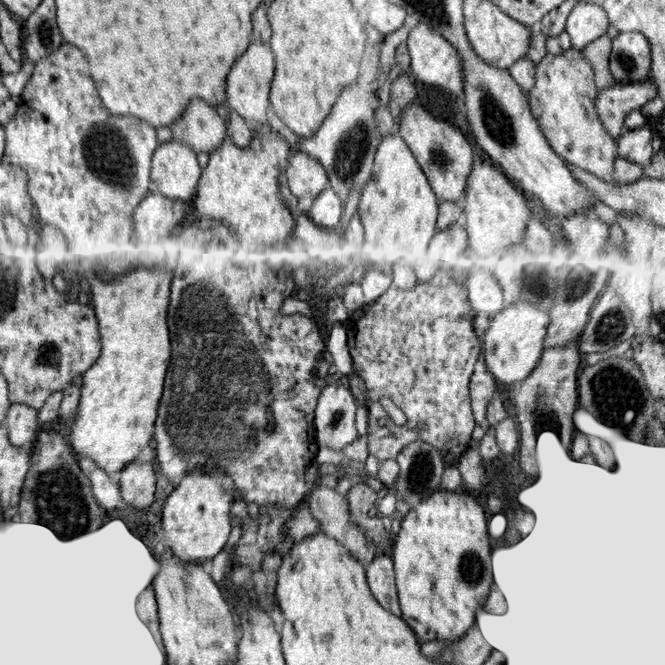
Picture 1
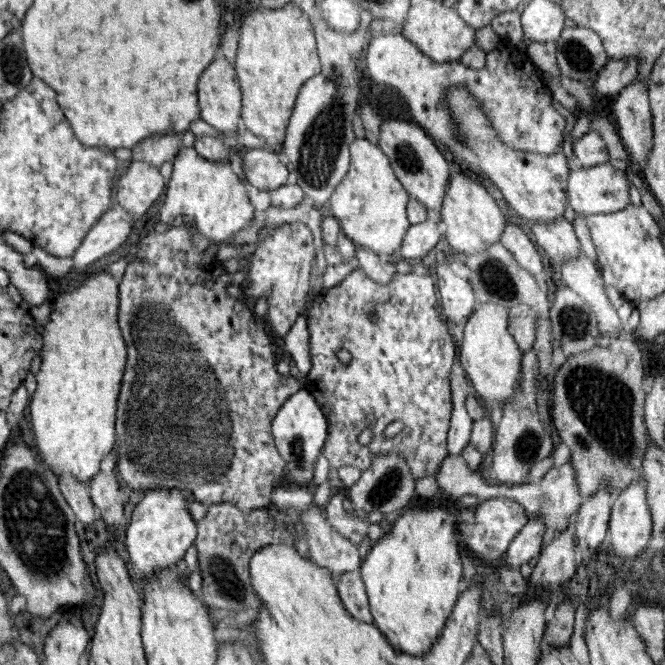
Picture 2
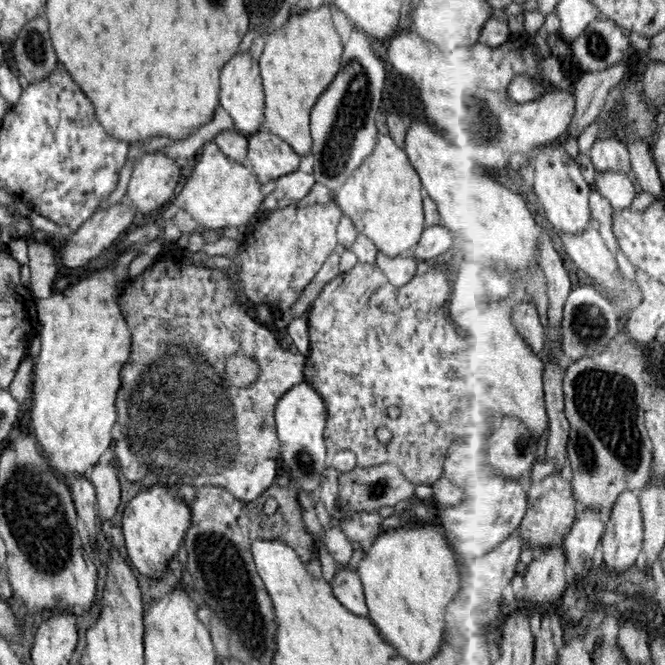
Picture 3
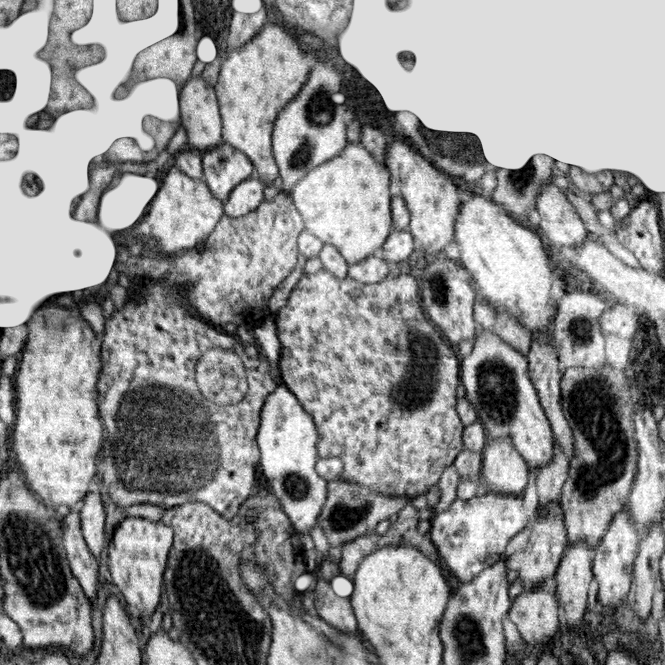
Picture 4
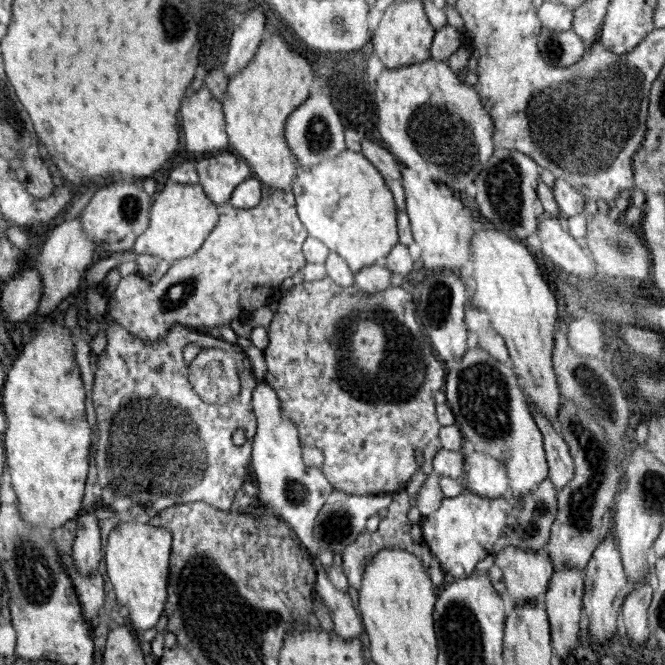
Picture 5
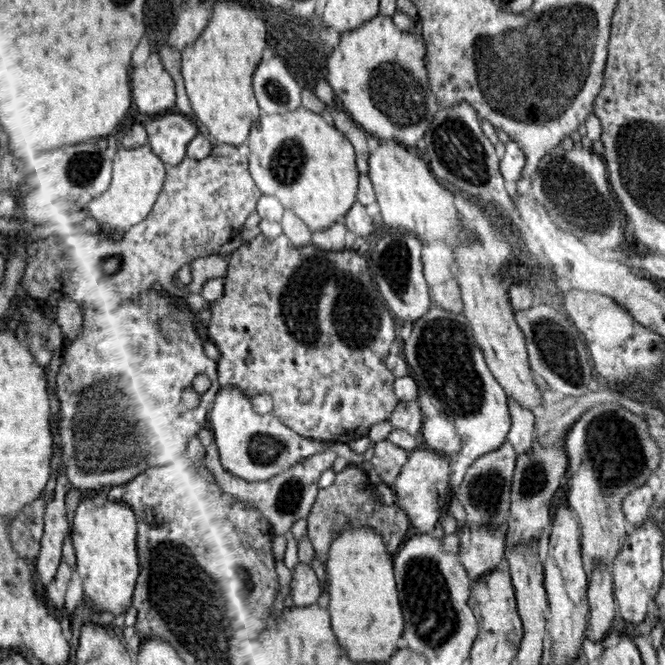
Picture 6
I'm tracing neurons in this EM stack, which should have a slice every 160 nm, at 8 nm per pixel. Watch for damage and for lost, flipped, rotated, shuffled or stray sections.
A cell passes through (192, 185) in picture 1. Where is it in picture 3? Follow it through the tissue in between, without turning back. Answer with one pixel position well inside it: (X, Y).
(155, 175)

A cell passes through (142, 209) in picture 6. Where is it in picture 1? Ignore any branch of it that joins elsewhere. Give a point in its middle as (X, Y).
(243, 189)

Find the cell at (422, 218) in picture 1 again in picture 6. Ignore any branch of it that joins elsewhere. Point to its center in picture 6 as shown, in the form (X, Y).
(297, 156)

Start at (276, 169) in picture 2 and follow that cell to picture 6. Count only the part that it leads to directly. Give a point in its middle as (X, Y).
(170, 135)

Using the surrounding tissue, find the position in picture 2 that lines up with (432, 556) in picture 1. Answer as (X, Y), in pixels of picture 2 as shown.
(409, 562)

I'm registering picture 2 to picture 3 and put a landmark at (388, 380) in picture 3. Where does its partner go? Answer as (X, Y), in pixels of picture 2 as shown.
(376, 386)

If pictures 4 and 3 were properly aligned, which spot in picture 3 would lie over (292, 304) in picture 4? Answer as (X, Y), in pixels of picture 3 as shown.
(314, 296)

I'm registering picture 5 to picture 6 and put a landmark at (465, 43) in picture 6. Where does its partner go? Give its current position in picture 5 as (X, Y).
(507, 92)

